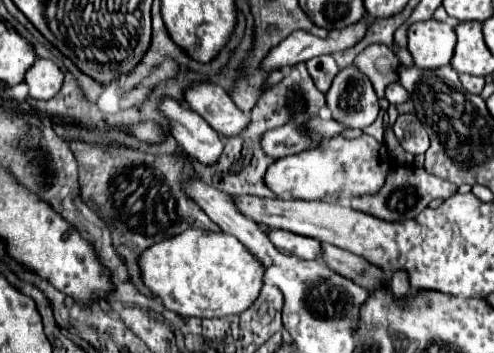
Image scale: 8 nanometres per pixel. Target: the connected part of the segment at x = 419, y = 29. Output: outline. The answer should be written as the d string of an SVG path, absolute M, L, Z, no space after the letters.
M428 19L418 21L408 29L408 51L412 53L414 63L420 69L440 69L444 65L450 65L454 47L456 47L456 31L452 23L440 23L436 19Z

